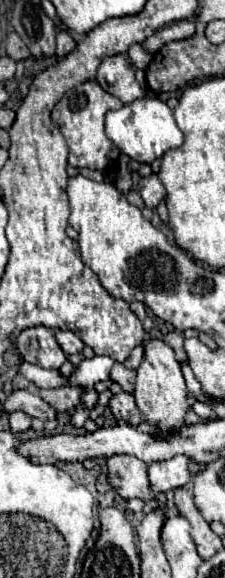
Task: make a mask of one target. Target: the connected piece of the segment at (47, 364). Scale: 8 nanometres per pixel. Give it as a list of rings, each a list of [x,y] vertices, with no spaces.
[[[32,326],[22,330],[16,338],[16,348],[26,362],[38,364],[42,368],[60,368],[66,362],[54,332],[46,326]]]

